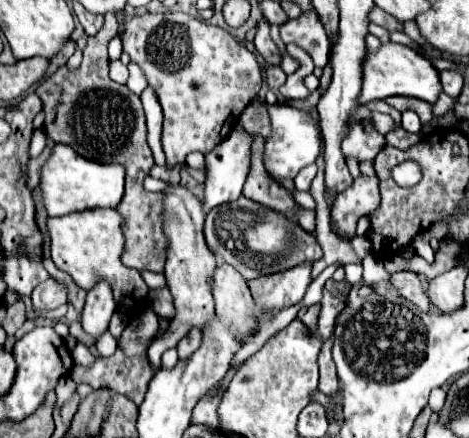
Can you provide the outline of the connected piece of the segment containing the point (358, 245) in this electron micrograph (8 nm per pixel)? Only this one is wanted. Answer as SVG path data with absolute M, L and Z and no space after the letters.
M355 237L353 239L353 251L359 259L365 259L371 253L371 243L365 237Z

